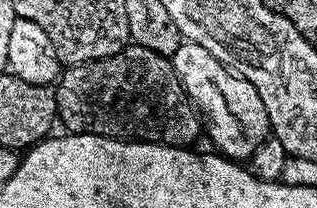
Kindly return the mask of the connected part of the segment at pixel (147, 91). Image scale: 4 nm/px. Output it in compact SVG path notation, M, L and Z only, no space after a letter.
M134 42L128 43L126 48L122 48L117 54L113 54L109 58L101 58L100 60L90 60L89 62L81 62L73 64L62 69L61 75L54 85L55 101L57 102L57 117L60 125L64 124L66 131L71 134L88 132L94 136L113 136L117 140L141 140L144 142L158 142L160 144L169 144L172 148L186 148L194 145L194 140L198 138L199 132L201 136L201 113L191 99L187 96L187 91L183 88L183 83L177 78L175 68L171 64L168 57L157 54L153 50L145 50L145 46Z

